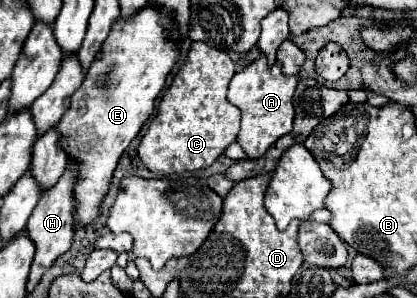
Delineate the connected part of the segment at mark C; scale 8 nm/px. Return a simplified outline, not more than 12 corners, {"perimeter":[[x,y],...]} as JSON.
{"perimeter":[[203,41],[141,137],[149,171],[209,167],[237,139],[235,63]]}

